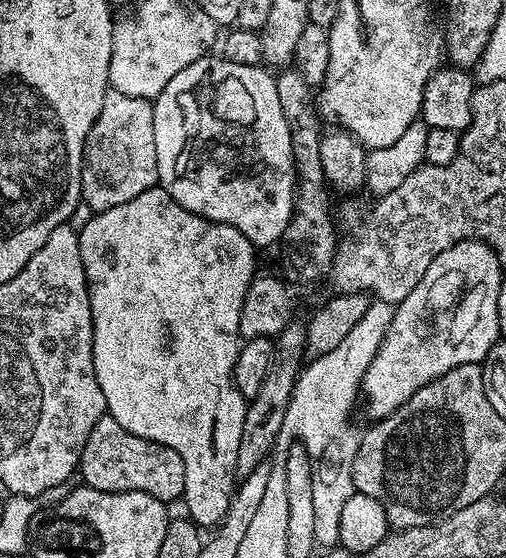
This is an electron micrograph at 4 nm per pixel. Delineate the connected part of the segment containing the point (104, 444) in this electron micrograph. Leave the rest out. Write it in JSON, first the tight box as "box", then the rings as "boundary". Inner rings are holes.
{"box":[79,415,185,503],"boundary":[[[108,415],[101,417],[99,423],[91,427],[91,435],[87,435],[87,443],[81,452],[79,477],[95,491],[143,491],[166,503],[172,503],[176,497],[178,500],[185,492],[183,459],[175,455],[171,447],[163,447],[163,443],[131,435],[131,431],[119,427],[119,423]]]}

